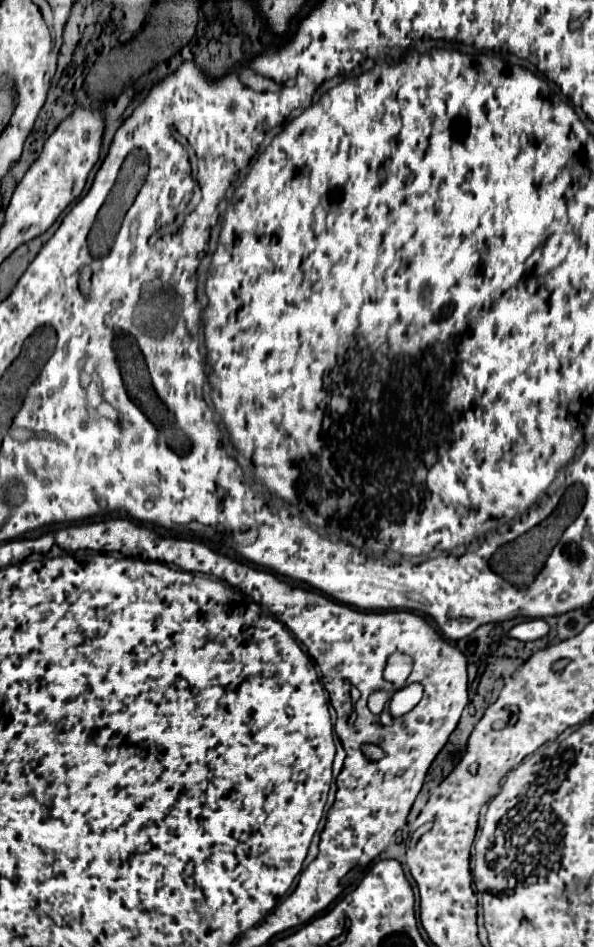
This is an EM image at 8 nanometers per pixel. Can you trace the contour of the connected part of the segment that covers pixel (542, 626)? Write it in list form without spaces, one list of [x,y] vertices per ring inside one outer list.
[[[531,619],[531,621],[523,621],[519,625],[515,625],[509,631],[509,637],[521,639],[521,641],[535,641],[541,639],[549,633],[549,625],[543,619]]]

